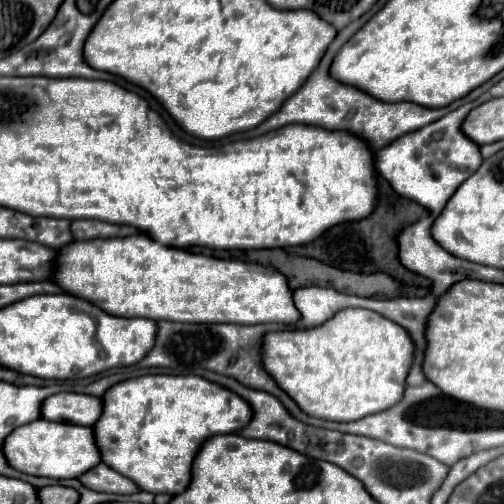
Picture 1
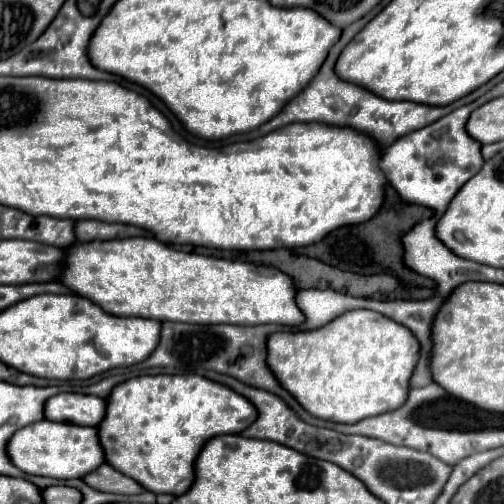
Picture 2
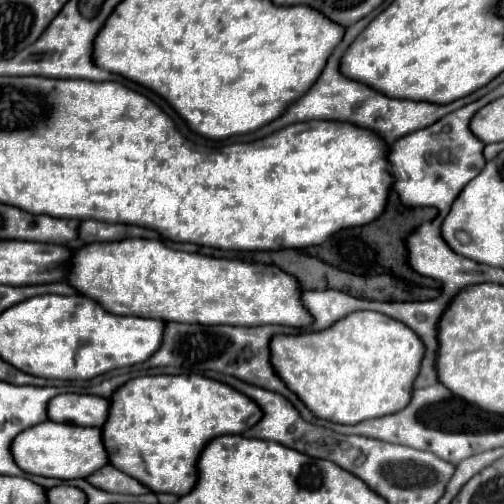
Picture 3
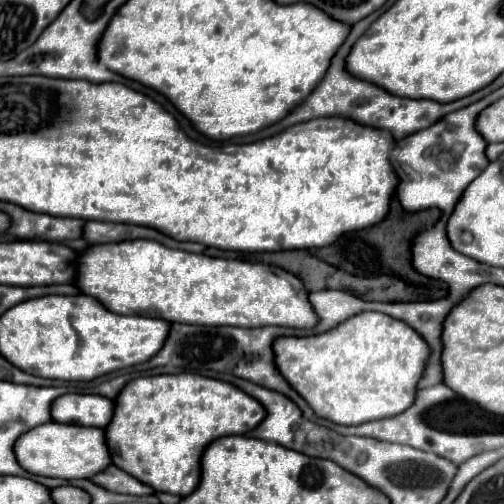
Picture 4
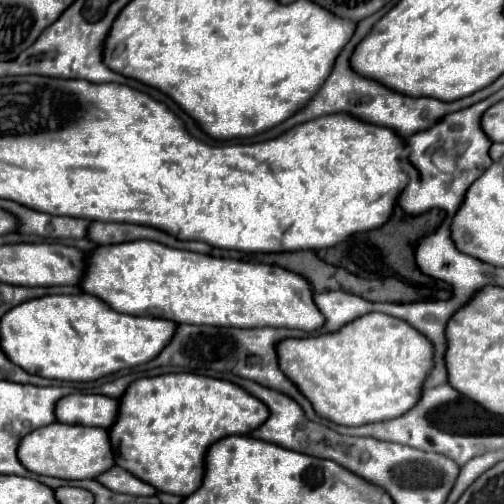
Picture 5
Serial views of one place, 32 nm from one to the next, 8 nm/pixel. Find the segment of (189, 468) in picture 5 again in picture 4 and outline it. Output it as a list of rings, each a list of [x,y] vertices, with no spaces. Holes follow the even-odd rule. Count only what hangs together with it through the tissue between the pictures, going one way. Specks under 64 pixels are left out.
[[[164,374],[164,376],[144,376],[130,380],[114,400],[114,414],[106,426],[108,450],[112,452],[112,464],[140,480],[142,484],[154,488],[154,492],[168,492],[178,496],[188,496],[196,490],[200,482],[200,458],[206,446],[228,434],[246,434],[264,420],[264,408],[250,398],[240,388],[206,378],[200,374]]]

